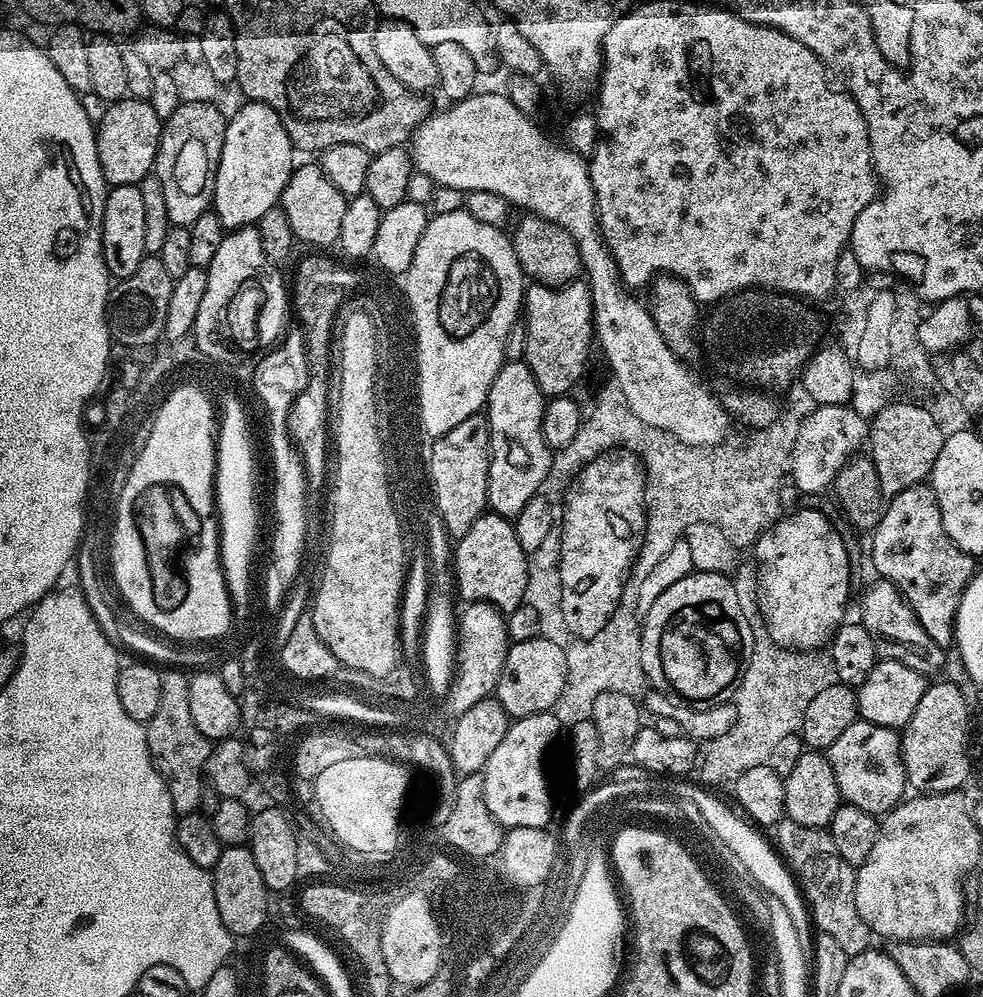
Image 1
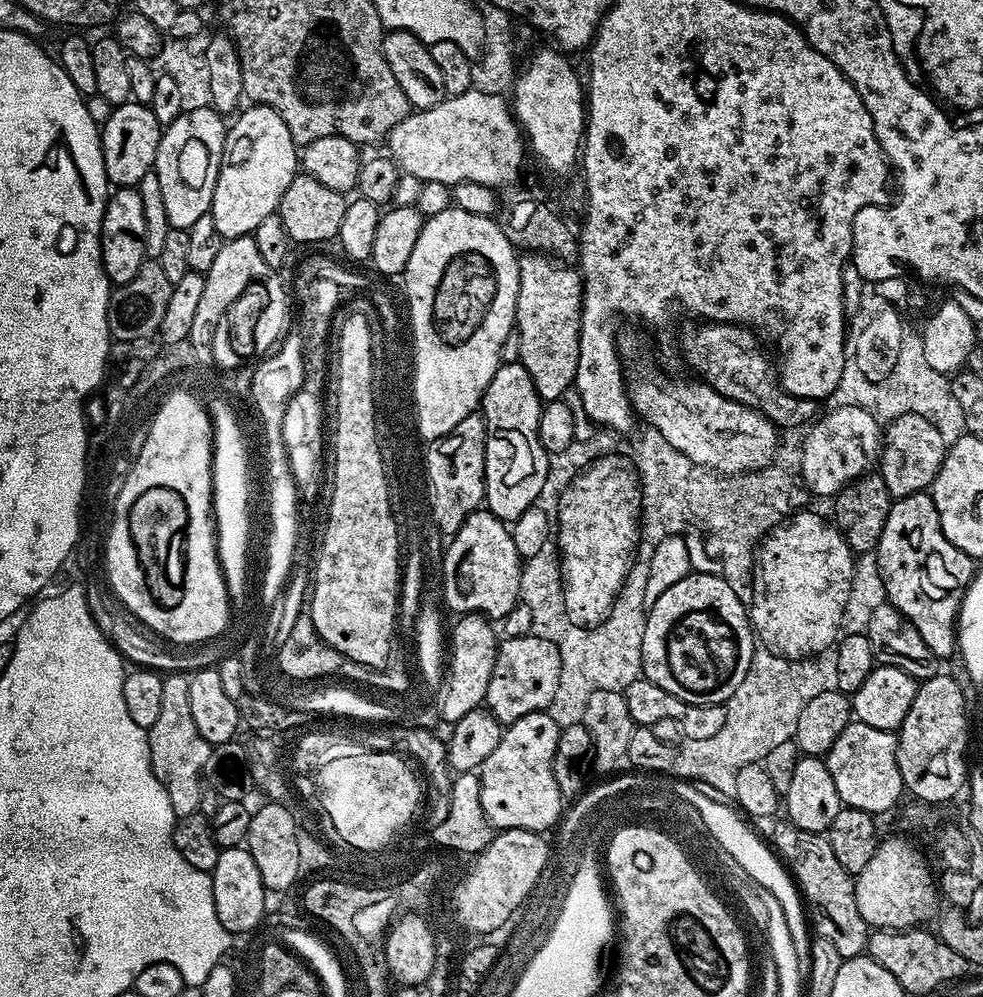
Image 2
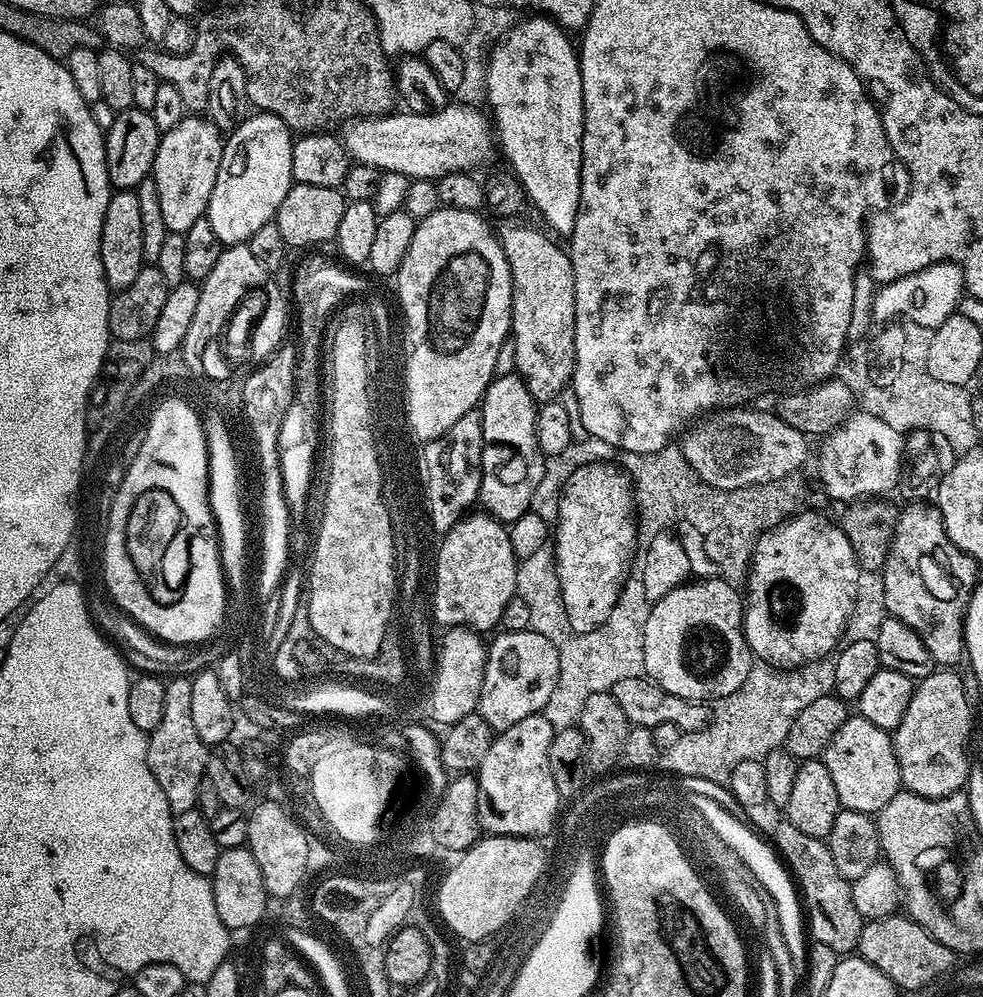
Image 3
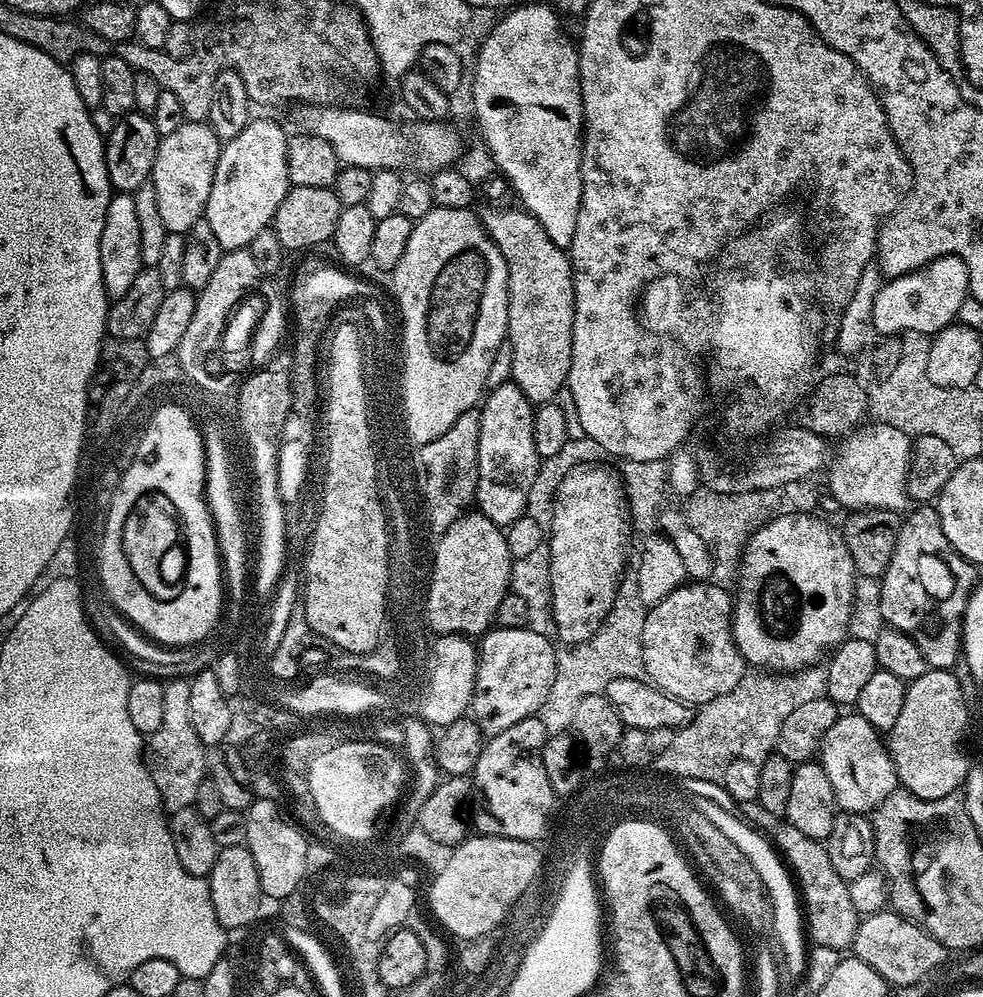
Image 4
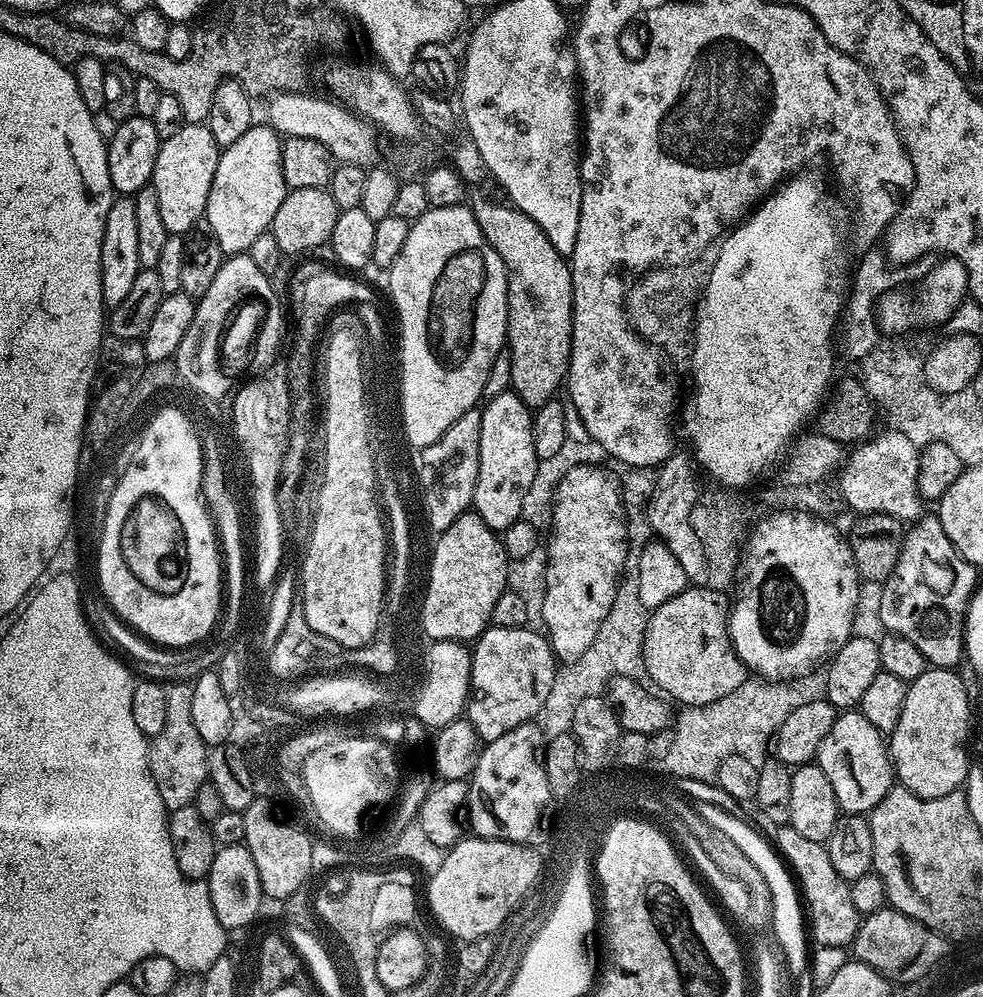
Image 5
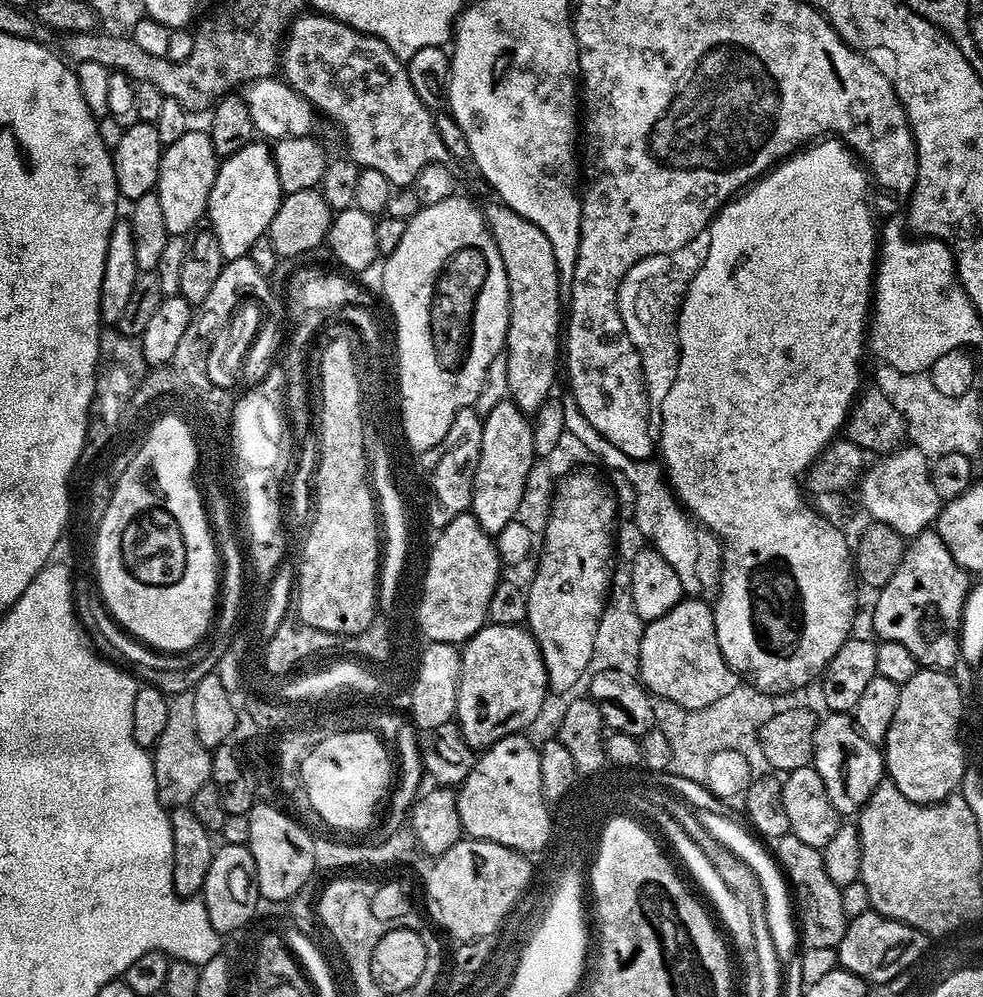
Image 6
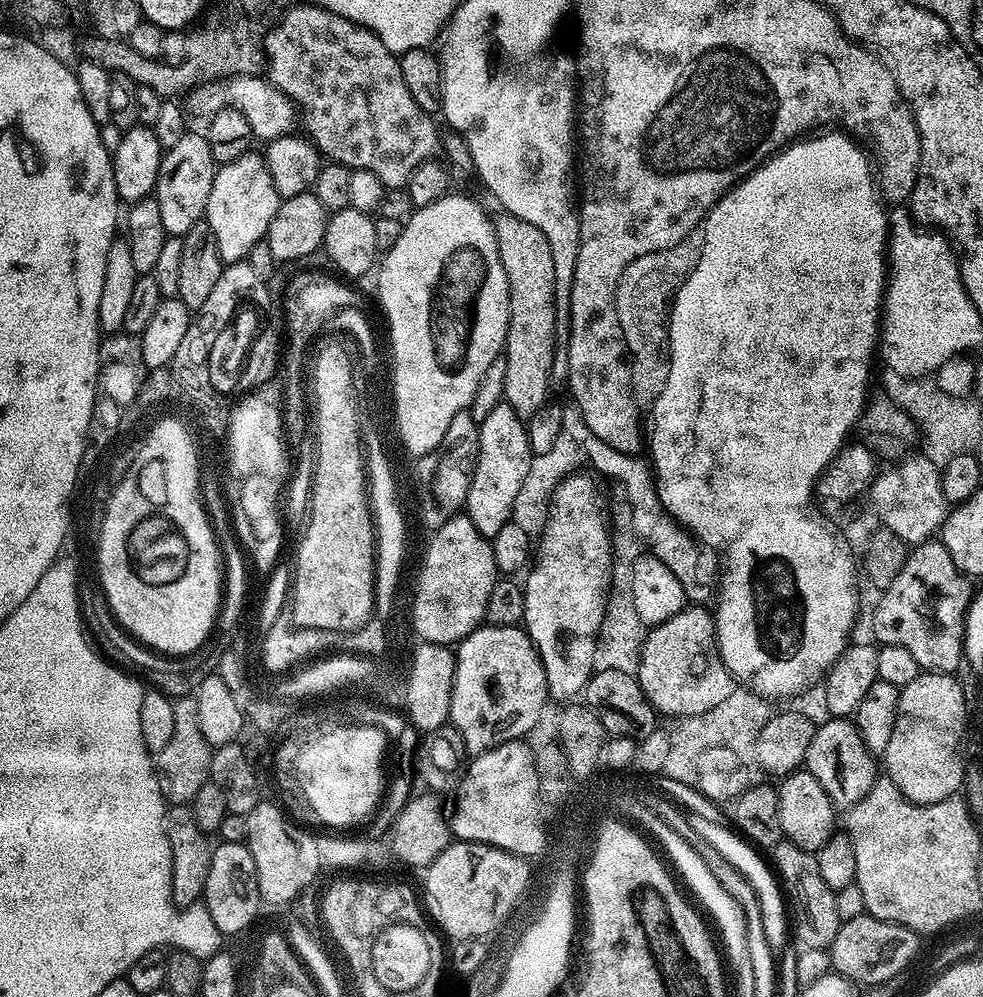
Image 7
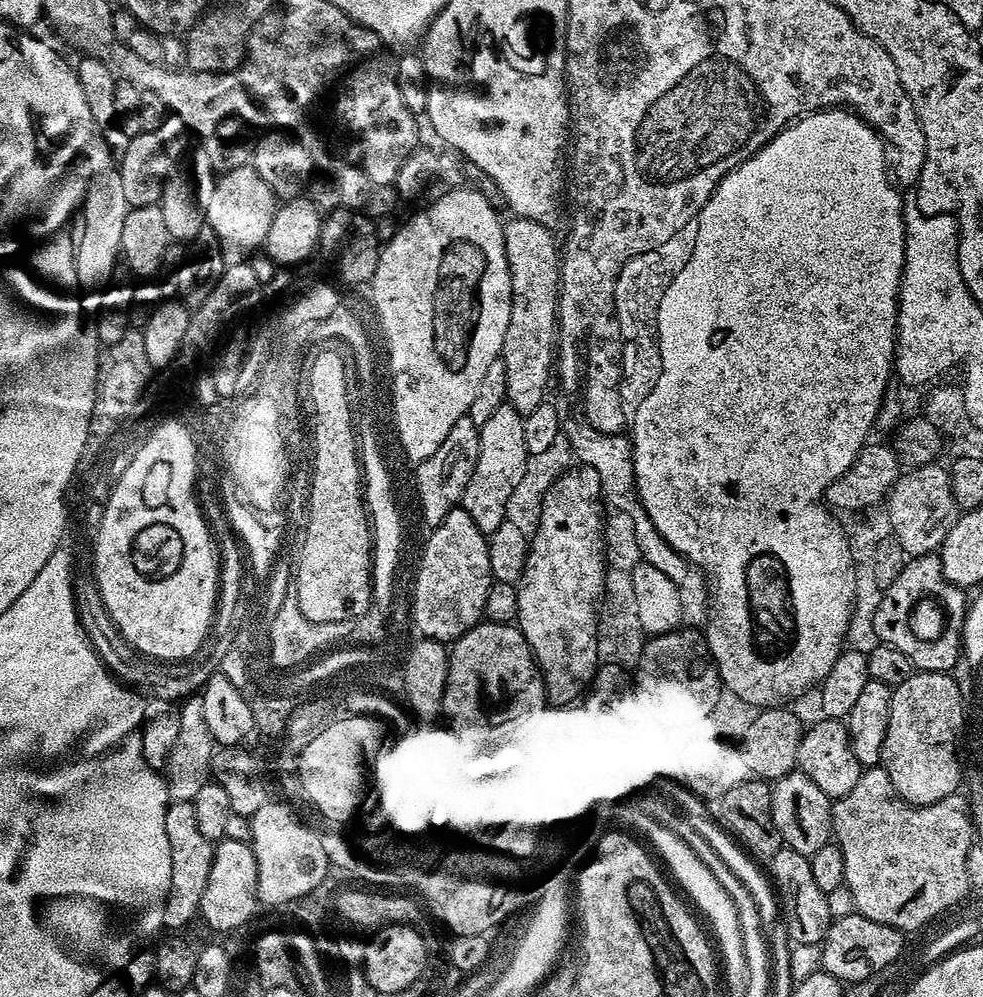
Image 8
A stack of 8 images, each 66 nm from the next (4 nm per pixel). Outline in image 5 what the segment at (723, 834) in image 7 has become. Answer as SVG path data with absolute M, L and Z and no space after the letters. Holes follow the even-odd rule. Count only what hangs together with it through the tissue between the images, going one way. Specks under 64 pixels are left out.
M704 802L697 805L697 812L706 822L720 830L726 838L738 846L738 850L749 858L750 862L758 868L762 878L766 879L767 889L771 894L770 932L774 934L778 946L784 956L786 966L790 973L798 976L807 971L810 962L810 947L808 948L808 930L806 927L806 916L799 889L791 871L787 868L775 847L742 819L726 812L724 809L710 803Z

